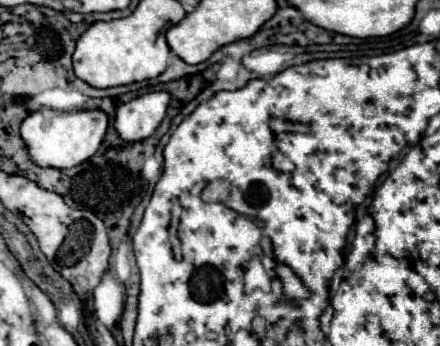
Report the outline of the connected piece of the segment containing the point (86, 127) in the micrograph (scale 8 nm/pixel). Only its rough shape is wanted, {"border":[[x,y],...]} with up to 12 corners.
{"border":[[39,110],[21,124],[29,160],[73,168],[107,132],[101,110]]}

